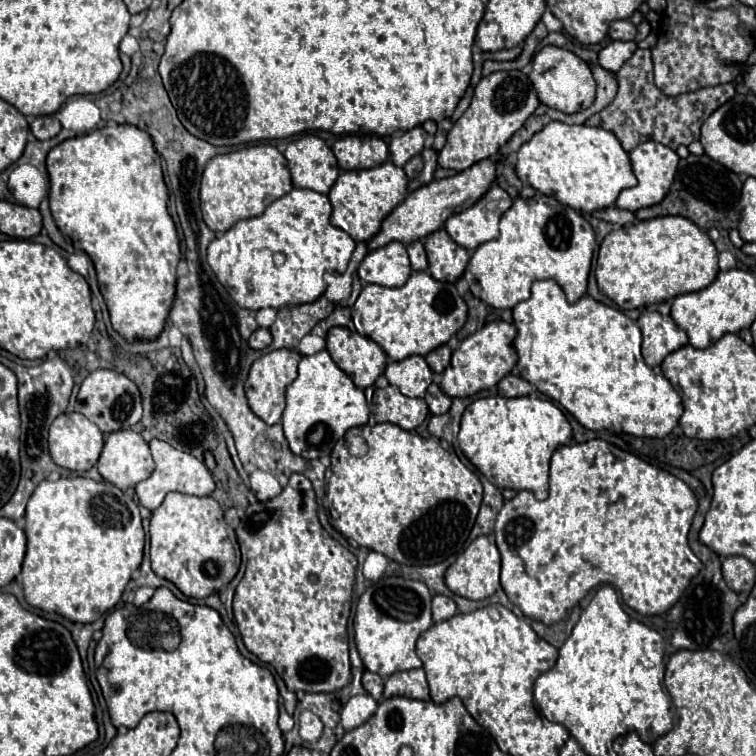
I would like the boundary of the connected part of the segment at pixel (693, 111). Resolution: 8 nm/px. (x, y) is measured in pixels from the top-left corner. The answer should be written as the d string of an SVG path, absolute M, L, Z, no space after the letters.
M636 49L634 55L624 63L624 67L616 73L618 77L618 93L616 99L602 109L600 113L592 115L586 125L602 127L612 131L626 151L632 151L636 145L644 141L658 141L668 145L670 149L678 149L680 145L690 145L700 137L700 125L726 101L736 95L734 83L722 83L714 87L702 87L684 95L664 95L654 85L652 75L652 59L650 49Z

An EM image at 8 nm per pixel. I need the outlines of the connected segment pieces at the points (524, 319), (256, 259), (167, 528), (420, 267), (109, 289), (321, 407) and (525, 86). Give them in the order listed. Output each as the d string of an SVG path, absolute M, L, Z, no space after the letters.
M554 279L534 281L528 301L518 303L512 309L514 325L518 329L514 337L514 349L518 353L518 373L532 383L540 393L566 407L582 427L586 429L610 429L614 433L630 433L636 437L666 437L680 419L680 397L664 375L654 373L640 355L642 333L636 321L622 311L608 307L588 295L576 303L568 303L562 287Z
M292 189L262 215L238 221L208 245L208 265L230 297L250 311L316 301L324 289L324 273L344 273L356 243L330 223L332 205L326 195Z
M168 493L164 503L152 511L150 519L150 559L154 563L154 573L172 581L186 597L204 599L218 593L220 587L228 585L238 573L241 553L234 529L226 522L224 511L214 497L194 497L184 493Z
M414 241L410 245L406 245L408 255L410 255L410 263L414 271L426 271L428 269L428 261L426 261L426 251L422 241Z
M106 125L56 145L46 157L46 169L50 179L48 199L52 217L60 233L68 235L72 243L94 261L112 327L128 341L158 337L174 301L180 241L166 207L168 189L152 137L134 125Z
M326 349L302 357L298 365L298 377L286 391L286 409L282 415L284 435L296 455L302 455L306 459L330 455L336 441L348 429L366 425L368 417L370 409L364 391L358 389L352 379L332 361Z
M496 71L482 77L474 89L470 107L448 131L446 145L438 155L438 165L444 169L464 171L478 161L494 159L500 147L524 125L538 105L536 89L522 71Z

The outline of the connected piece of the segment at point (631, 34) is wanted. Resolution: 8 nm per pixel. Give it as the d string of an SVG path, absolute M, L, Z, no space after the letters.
M618 19L610 23L610 37L620 41L632 41L636 37L636 27L630 19Z

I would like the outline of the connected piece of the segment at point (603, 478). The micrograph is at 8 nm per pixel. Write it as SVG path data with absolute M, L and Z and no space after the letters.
M592 439L592 441L586 441L586 443L564 445L564 447L560 447L552 455L552 489L550 489L548 499L538 501L532 491L518 491L514 499L510 499L510 501L504 503L504 507L500 509L500 513L496 517L496 531L494 533L496 533L496 545L498 545L500 555L502 555L502 575L500 575L502 587L504 587L506 595L508 595L508 599L514 605L518 605L528 619L538 619L538 621L542 621L546 625L554 623L554 619L558 619L558 621L566 619L568 611L590 589L594 589L596 585L604 585L604 583L612 585L614 589L618 589L622 593L624 603L630 609L638 611L640 615L658 615L658 613L664 613L664 611L668 611L678 601L678 597L688 587L690 579L702 567L700 559L688 547L688 531L690 531L690 525L692 525L696 509L698 509L698 499L696 499L696 495L692 493L692 489L684 481L680 481L678 477L674 477L672 473L668 473L668 471L664 471L660 467L654 467L654 465L642 461L640 457L636 457L632 453L622 451L620 447L616 447L612 443L606 443L602 439Z

